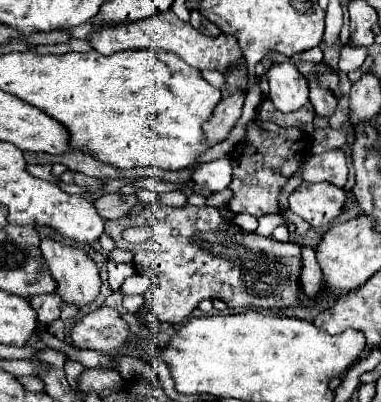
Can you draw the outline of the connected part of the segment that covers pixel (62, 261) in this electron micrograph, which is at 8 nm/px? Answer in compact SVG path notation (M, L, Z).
M43 238L41 252L43 252L43 258L49 266L51 276L57 282L57 294L65 300L65 304L77 304L81 308L83 304L97 298L99 288L101 288L101 278L99 278L99 270L97 270L95 260L85 250L65 246L53 238Z

